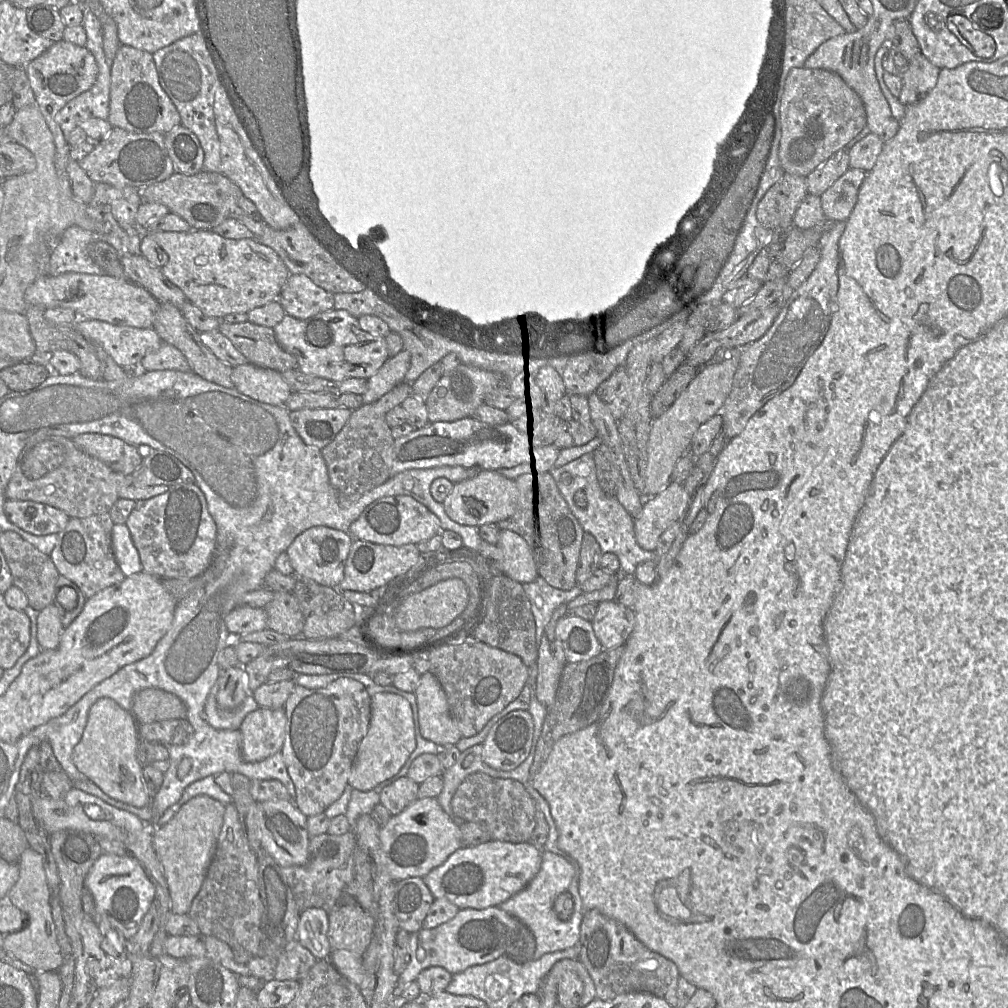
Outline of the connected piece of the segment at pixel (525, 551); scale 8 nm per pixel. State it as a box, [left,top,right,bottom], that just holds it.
[497,530,539,583]

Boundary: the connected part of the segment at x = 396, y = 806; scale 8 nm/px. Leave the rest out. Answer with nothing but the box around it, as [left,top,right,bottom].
[380,776,419,816]

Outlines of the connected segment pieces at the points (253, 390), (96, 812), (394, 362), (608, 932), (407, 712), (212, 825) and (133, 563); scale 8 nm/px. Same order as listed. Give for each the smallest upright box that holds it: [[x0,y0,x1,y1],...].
[[232,363,292,406],[32,787,145,843],[362,349,411,404],[579,909,680,1006],[348,693,416,792],[152,795,224,914],[112,523,143,577]]

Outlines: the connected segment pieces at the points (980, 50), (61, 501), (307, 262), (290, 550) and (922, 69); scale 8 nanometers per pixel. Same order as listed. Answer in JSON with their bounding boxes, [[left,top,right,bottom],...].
[[947,15,996,58],[5,436,133,518],[256,223,366,294],[286,526,353,587],[898,53,941,107]]

